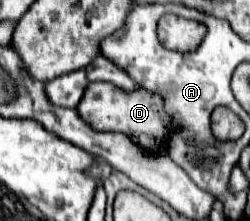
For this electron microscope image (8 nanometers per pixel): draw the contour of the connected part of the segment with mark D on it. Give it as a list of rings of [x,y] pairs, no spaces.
[[[89,83],[81,103],[77,105],[81,119],[85,119],[97,131],[119,131],[133,137],[149,151],[163,151],[163,139],[171,129],[169,115],[163,111],[163,101],[159,95],[153,95],[143,89],[135,89],[133,93],[125,93],[111,83]]]

